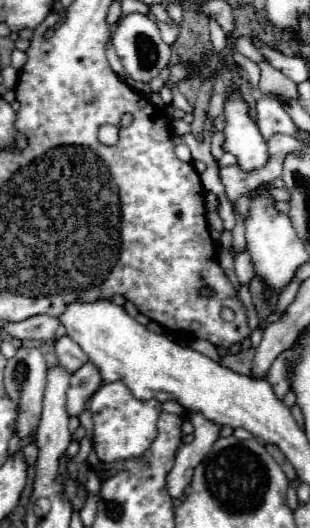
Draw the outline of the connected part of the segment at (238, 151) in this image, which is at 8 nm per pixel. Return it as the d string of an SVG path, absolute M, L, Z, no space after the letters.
M230 89L224 99L224 151L236 157L242 171L258 171L268 163L268 141L262 139L256 121L250 115L250 105L240 91Z

